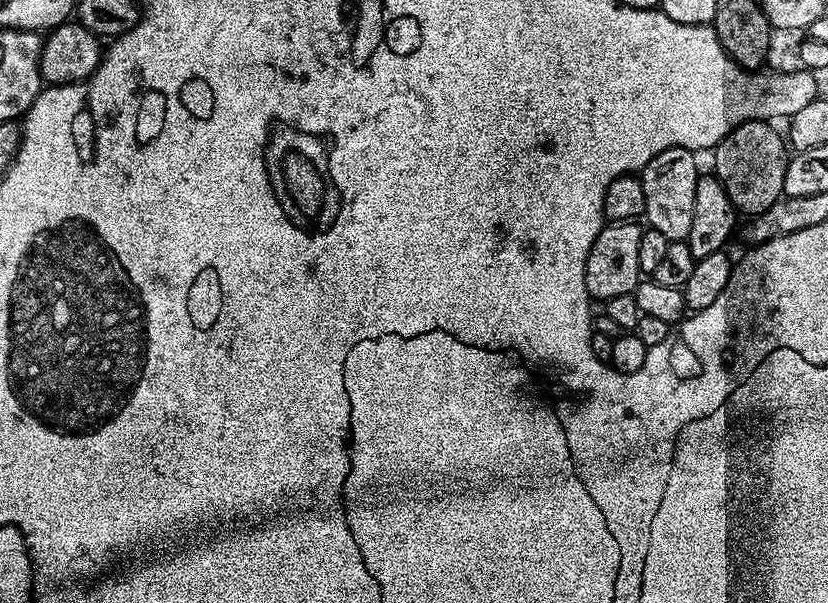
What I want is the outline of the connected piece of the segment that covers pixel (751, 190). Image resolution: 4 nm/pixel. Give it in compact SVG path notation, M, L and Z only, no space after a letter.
M762 120L746 121L732 130L714 149L714 175L722 182L737 213L748 212L749 217L757 216L770 210L770 206L774 206L774 202L784 195L790 152L785 137L781 133L779 136L772 128L775 127L771 123Z

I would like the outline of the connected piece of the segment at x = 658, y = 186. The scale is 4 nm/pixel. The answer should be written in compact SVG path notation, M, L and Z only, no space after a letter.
M688 148L662 150L639 173L642 194L646 194L644 216L647 227L666 234L669 242L687 240L694 222L694 190L698 186L701 169L696 169L697 153Z

